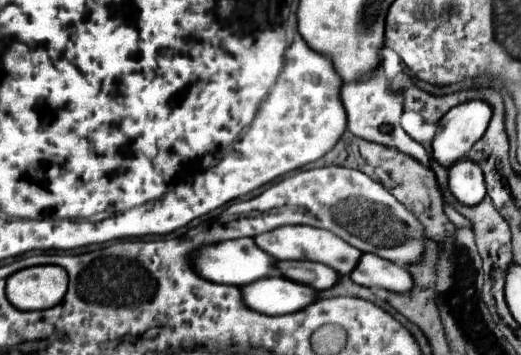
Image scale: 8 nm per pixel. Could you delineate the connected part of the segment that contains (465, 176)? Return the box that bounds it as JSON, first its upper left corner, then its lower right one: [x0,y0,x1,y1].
[448,161,486,205]

